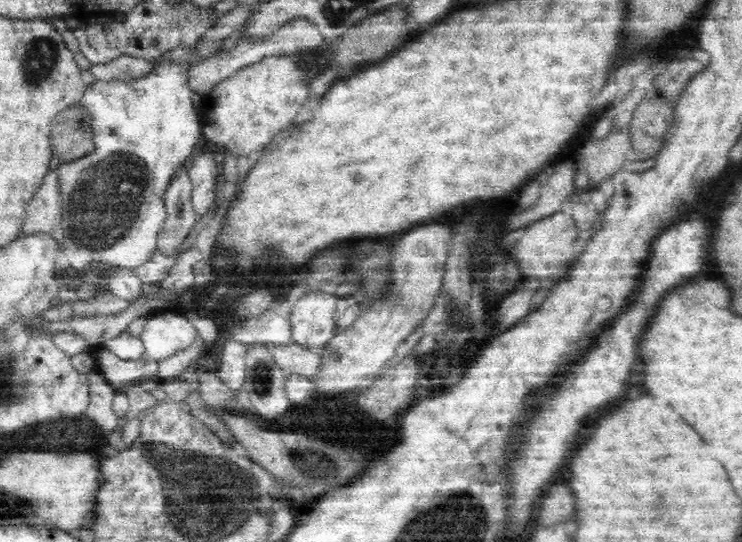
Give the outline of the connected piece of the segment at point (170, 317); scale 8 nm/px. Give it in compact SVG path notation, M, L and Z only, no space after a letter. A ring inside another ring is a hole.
M165 310L147 317L141 339L145 352L160 360L186 350L198 336L194 321L184 312Z

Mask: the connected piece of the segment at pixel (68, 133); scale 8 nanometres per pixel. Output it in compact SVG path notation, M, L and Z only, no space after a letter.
M78 99L55 116L50 134L54 156L74 161L96 152L94 113Z

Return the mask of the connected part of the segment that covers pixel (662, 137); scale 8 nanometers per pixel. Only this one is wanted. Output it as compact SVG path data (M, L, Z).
M696 58L672 62L664 75L658 78L653 86L646 90L644 100L637 105L636 110L633 112L633 118L630 121L632 127L634 127L634 142L632 142L634 143L634 160L657 158L662 148L668 146L670 130L678 122L678 104L682 100L682 94L688 88L688 84L694 80L694 76L702 74L708 67L704 62L700 62Z

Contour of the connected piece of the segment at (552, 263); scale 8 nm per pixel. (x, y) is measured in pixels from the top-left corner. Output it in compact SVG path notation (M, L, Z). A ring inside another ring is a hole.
M560 211L529 223L524 236L518 238L510 250L516 250L516 254L512 252L512 256L522 258L520 262L528 276L532 274L540 278L554 278L558 274L564 274L580 258L580 250L576 250L578 238L580 228L576 225L574 215Z

